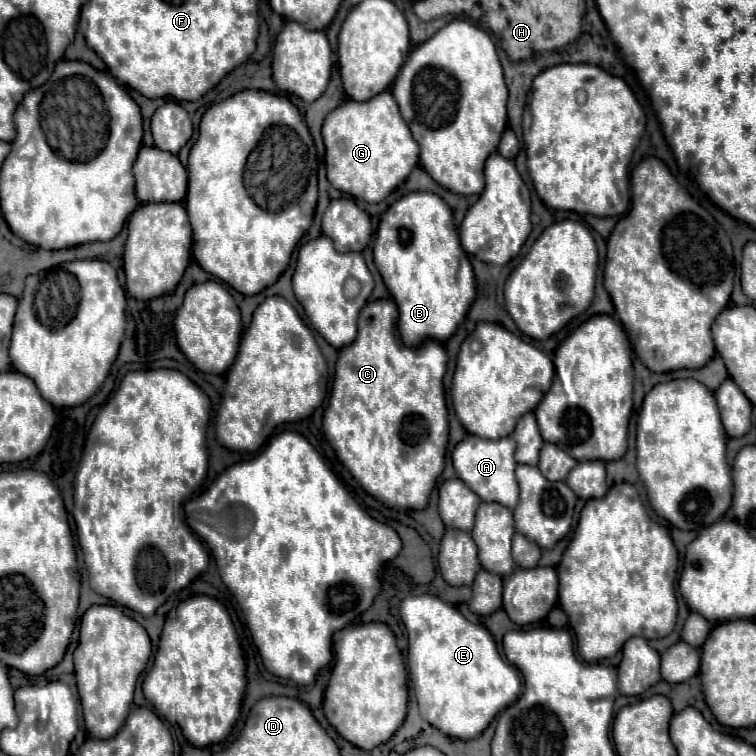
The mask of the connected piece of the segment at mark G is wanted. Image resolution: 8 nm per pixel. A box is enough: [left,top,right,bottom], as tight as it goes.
[323,91,419,203]

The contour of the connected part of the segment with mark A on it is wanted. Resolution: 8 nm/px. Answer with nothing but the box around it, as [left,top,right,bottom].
[453,435,519,509]

